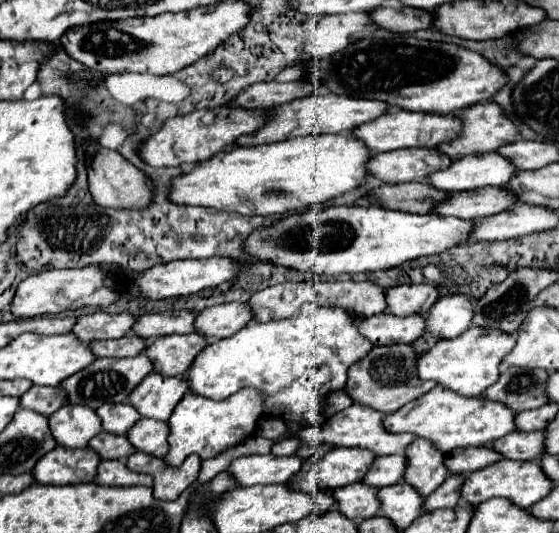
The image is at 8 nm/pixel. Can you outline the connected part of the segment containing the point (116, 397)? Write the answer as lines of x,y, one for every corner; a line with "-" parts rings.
140,353
136,357
128,357
128,359
96,359
84,371
78,371
76,375
68,377
62,383
62,387
68,391
70,403
82,403
82,405
88,405
92,409
98,409
104,401
106,403
128,401
130,391
134,391
134,387
138,383
142,383
142,379
146,375
150,375
152,371
154,371
154,365
150,363
150,359
146,359
144,353

